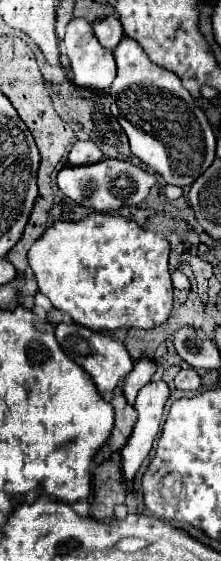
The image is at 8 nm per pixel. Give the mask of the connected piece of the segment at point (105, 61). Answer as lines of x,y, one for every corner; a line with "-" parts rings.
73,18
67,24
63,42
71,62
73,82
89,90
109,92
115,78
115,60
109,50
101,48
91,24
85,18

